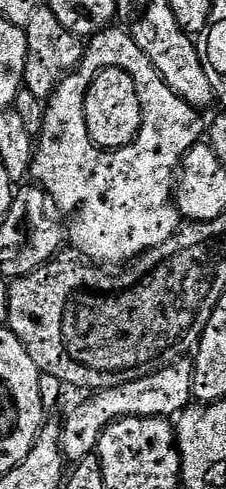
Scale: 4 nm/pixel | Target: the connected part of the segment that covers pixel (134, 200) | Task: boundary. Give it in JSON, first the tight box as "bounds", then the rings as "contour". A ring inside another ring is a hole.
{"bounds":[29,29,204,268],"contour":[[[114,29],[103,30],[89,43],[84,60],[78,65],[77,71],[69,74],[45,103],[42,112],[42,131],[36,136],[29,173],[29,177],[46,191],[55,207],[78,206],[70,226],[68,222],[69,245],[71,242],[75,246],[73,249],[83,259],[94,264],[105,264],[110,268],[118,268],[133,262],[144,252],[164,244],[164,240],[178,233],[180,215],[177,205],[172,201],[176,189],[176,171],[182,165],[182,157],[193,146],[199,145],[204,134],[204,122],[198,119],[201,118],[199,111],[184,100],[180,100],[180,96],[176,96],[176,92],[172,92],[168,84],[164,84],[150,57],[130,39],[125,29]],[[113,66],[118,66],[124,72],[128,72],[128,76],[132,76],[134,87],[140,96],[142,127],[136,140],[132,140],[132,144],[119,150],[102,150],[90,141],[86,131],[84,100],[91,78],[95,78],[99,70],[107,70]]]}

